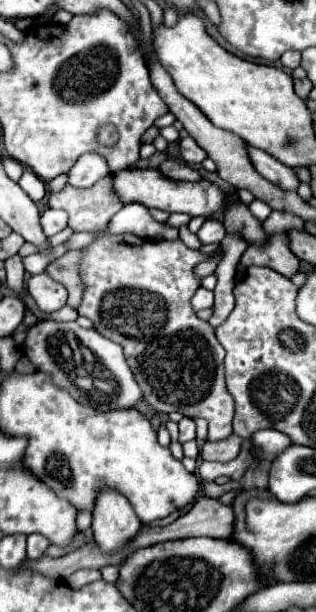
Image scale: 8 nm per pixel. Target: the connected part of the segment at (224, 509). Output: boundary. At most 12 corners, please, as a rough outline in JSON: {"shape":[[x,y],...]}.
{"shape":[[200,495],[168,527],[140,529],[132,547],[234,533],[234,509]]}

